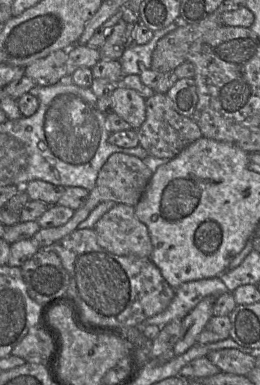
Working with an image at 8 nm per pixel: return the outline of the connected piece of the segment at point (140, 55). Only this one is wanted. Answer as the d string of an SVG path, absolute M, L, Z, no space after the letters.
M179 16L167 27L154 32L152 39L147 44L131 44L131 46L127 47L119 60L123 74L140 75L145 69L151 68L152 54L156 48L157 42L170 32L186 25L188 25L188 23Z

